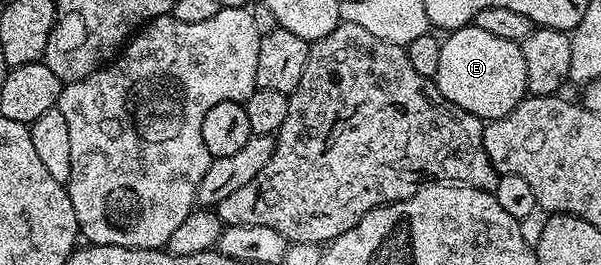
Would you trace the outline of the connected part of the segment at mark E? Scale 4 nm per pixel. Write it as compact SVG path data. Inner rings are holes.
M472 25L459 27L444 36L435 82L447 101L459 105L459 109L467 109L467 113L475 113L475 117L482 121L507 117L507 113L511 113L511 109L515 109L515 105L519 105L527 95L527 65L523 62L521 44L503 41L503 37L494 37L492 33Z

